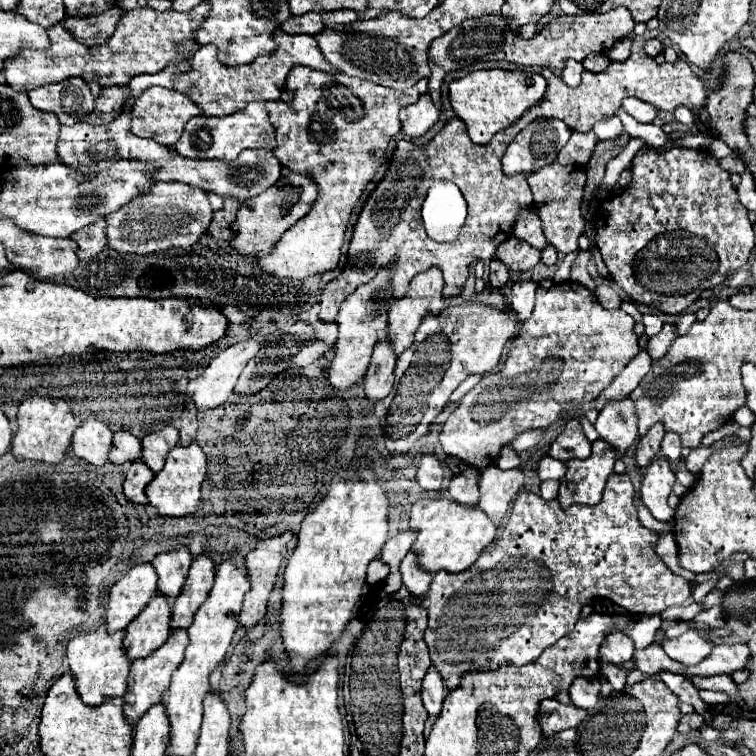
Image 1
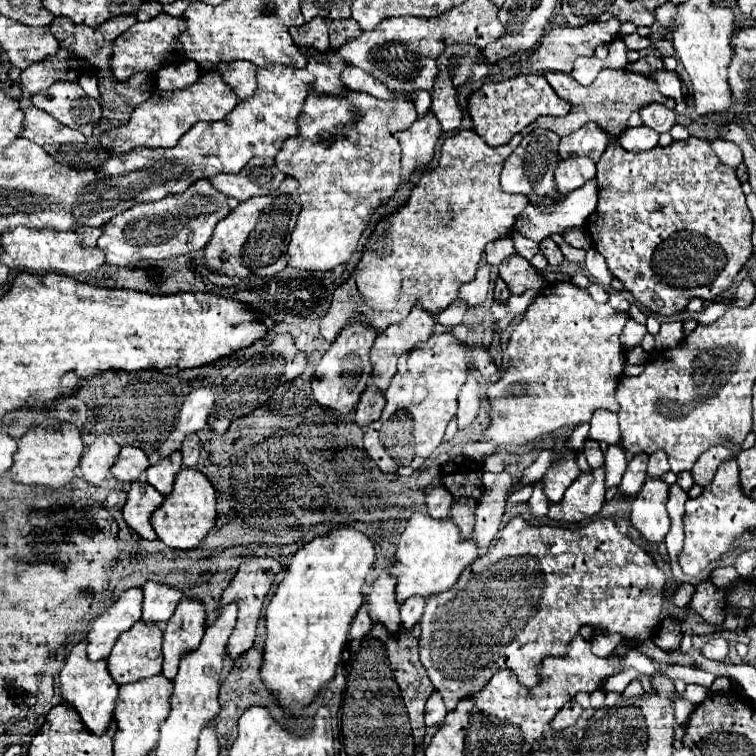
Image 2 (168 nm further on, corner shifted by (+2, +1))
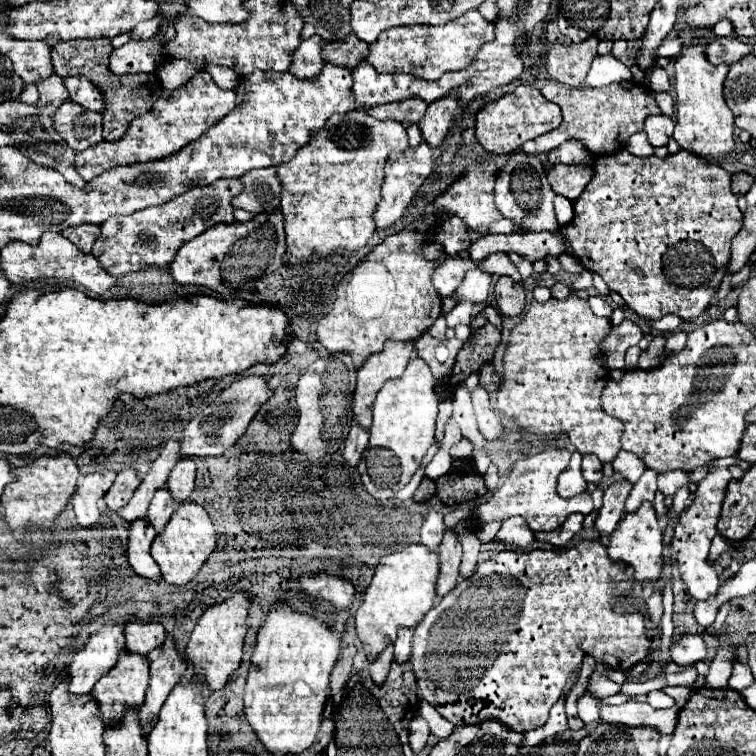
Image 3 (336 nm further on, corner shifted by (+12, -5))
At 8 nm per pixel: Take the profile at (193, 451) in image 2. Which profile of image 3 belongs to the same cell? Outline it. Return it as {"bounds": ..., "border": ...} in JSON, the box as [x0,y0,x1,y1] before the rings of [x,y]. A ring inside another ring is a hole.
{"bounds":[168,459,196,503],"border":[[[180,459],[168,479],[168,489],[176,503],[190,501],[190,493],[194,491],[194,479],[196,479],[194,459]]]}

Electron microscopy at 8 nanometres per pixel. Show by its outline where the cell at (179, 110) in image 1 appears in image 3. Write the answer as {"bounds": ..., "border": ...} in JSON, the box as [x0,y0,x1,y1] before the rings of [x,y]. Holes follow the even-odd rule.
{"bounds":[74,71,236,181],"border":[[[202,71],[180,89],[162,91],[152,111],[140,115],[140,119],[134,119],[126,135],[118,143],[102,141],[94,147],[88,147],[86,151],[76,153],[74,167],[78,169],[84,181],[92,181],[96,175],[102,175],[104,171],[118,167],[118,165],[164,159],[166,155],[174,155],[176,151],[180,151],[182,147],[186,147],[188,143],[204,135],[212,125],[224,119],[232,111],[232,107],[236,107],[236,93],[220,89],[212,81],[212,77]]]}

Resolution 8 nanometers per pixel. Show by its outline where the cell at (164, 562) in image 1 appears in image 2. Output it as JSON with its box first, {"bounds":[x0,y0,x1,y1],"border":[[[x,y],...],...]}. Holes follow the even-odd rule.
{"bounds":[142,581,182,623],"border":[[[146,581],[142,619],[146,623],[166,623],[172,617],[180,599],[182,591],[176,585]]]}

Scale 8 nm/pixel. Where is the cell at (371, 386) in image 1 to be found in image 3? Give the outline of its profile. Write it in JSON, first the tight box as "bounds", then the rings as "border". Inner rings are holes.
{"bounds":[342,425,368,469],"border":[[[352,425],[350,433],[348,433],[346,441],[344,441],[344,451],[342,451],[346,467],[352,467],[352,469],[358,467],[366,447],[368,447],[368,431],[364,431],[358,425]]]}

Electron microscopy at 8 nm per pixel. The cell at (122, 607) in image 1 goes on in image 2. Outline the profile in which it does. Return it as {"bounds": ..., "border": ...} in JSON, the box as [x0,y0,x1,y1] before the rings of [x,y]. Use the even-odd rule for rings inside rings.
{"bounds":[88,587,142,661],"border":[[[130,587],[118,595],[114,605],[100,615],[88,631],[88,657],[92,661],[110,655],[120,633],[128,631],[142,617],[142,587]]]}

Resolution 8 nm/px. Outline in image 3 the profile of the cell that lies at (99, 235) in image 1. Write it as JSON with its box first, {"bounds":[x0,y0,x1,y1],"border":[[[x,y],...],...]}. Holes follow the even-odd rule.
{"bounds":[62,225,100,253],"border":[[[78,225],[78,227],[68,227],[62,231],[66,239],[70,239],[80,251],[90,253],[94,241],[100,237],[100,225]]]}

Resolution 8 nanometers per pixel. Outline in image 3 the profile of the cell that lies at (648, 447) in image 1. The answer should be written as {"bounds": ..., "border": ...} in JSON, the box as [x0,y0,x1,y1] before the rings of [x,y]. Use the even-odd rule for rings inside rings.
{"bounds":[594,479,632,535],"border":[[[626,479],[616,481],[604,491],[604,505],[598,511],[598,517],[594,523],[600,535],[610,535],[616,529],[618,521],[624,517],[624,501],[630,491],[632,491],[632,483]]]}

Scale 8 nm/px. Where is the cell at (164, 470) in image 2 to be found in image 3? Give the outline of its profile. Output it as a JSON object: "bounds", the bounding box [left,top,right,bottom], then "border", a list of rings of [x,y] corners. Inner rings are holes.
{"bounds":[148,489,176,533],"border":[[[168,489],[156,491],[150,509],[148,509],[148,523],[156,529],[156,533],[164,531],[168,519],[172,517],[172,511],[176,511],[176,503],[172,501],[172,495]]]}

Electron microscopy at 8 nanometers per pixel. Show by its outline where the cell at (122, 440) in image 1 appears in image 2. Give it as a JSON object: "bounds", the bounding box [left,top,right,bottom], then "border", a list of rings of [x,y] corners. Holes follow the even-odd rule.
{"bounds":[112,445,150,481],"border":[[[124,445],[118,453],[118,461],[112,467],[112,475],[118,481],[136,481],[140,479],[142,471],[150,465],[146,453],[140,447],[134,445]]]}

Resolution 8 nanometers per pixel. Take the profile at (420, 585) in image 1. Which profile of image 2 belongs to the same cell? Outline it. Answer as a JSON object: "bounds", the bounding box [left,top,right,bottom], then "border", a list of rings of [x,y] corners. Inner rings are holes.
{"bounds":[400,597,424,629],"border":[[[410,597],[400,605],[400,615],[402,615],[404,629],[412,629],[414,623],[420,621],[422,609],[424,609],[424,597]]]}

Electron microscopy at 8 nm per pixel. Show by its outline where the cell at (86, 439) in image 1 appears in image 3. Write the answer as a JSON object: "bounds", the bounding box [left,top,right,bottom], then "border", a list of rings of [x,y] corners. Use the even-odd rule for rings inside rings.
{"bounds":[72,467,116,527],"border":[[[102,467],[80,479],[76,493],[72,495],[72,507],[80,527],[96,527],[100,523],[100,499],[108,493],[116,479],[116,473]]]}

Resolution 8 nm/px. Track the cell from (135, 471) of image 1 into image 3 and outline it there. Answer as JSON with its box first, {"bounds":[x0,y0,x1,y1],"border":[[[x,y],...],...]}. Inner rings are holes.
{"bounds":[128,519,162,583],"border":[[[138,519],[130,525],[130,539],[128,539],[128,561],[130,567],[146,579],[152,579],[156,583],[162,581],[160,567],[150,555],[152,539],[156,537],[156,531],[146,523],[146,519]]]}

